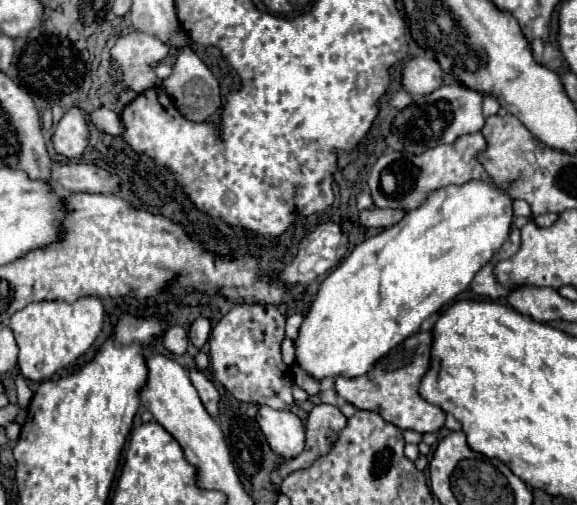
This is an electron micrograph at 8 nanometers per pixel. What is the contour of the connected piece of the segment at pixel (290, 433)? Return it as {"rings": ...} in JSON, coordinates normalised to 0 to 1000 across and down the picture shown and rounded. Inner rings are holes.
{"rings":[[[454,802],[444,826],[464,881],[478,901],[492,909],[510,909],[527,889],[527,842],[523,834],[503,814],[478,814],[464,802]]]}

